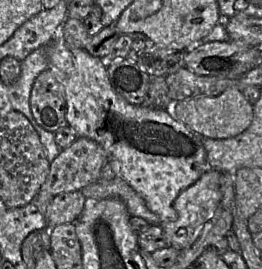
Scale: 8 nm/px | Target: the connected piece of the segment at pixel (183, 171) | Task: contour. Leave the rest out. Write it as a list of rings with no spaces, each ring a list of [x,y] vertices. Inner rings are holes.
[[[56,37],[48,44],[48,58],[48,68],[62,83],[65,90],[68,126],[77,137],[88,138],[98,143],[106,152],[107,161],[120,162],[119,178],[128,183],[144,199],[148,209],[158,215],[161,222],[175,221],[177,219],[177,212],[174,209],[176,198],[210,169],[202,144],[203,137],[170,116],[166,110],[127,102],[113,89],[107,68],[101,59],[90,55],[83,48],[70,46],[63,37]]]

